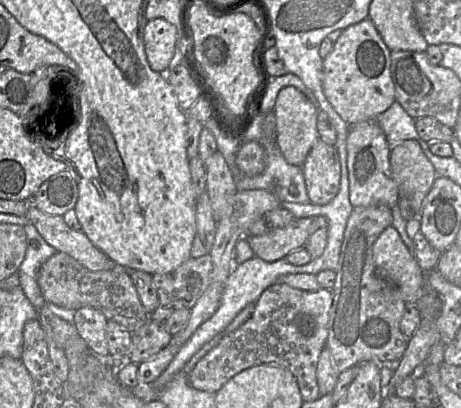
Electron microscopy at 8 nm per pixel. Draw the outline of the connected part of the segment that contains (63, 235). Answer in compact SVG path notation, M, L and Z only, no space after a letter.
M34 205L26 218L32 223L44 240L57 251L64 252L91 271L111 270L117 264L96 248L82 230L73 230L62 215L51 215Z

